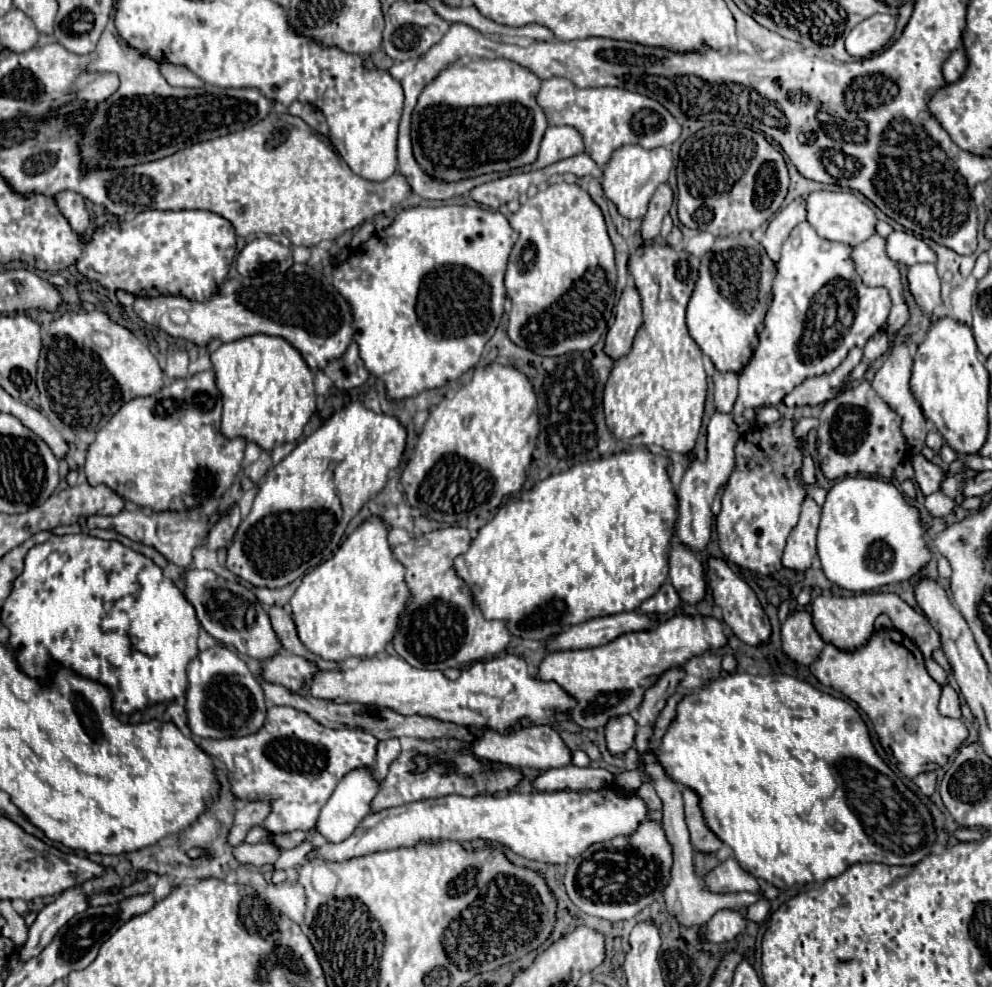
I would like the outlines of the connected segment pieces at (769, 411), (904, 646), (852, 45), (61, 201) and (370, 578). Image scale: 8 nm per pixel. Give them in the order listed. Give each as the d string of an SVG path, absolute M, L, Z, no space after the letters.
M759 408L757 410L757 424L759 426L767 426L767 424L779 420L779 418L781 418L781 414L779 414L777 408Z
M879 630L869 638L869 642L865 646L861 646L859 650L853 650L853 652L843 652L831 644L825 644L819 658L811 664L811 672L823 686L829 686L829 688L841 692L843 696L847 696L849 700L857 702L857 706L873 722L873 728L875 728L877 736L881 738L881 742L889 744L899 770L911 780L915 776L919 776L921 772L927 772L927 764L945 766L949 756L969 736L969 732L961 720L939 716L937 702L941 696L941 686L927 674L921 650L899 630Z
M873 14L871 18L863 20L849 32L845 48L853 58L865 58L871 56L873 52L879 52L891 40L893 32L895 32L895 22L891 16Z
M63 190L61 194L55 196L57 208L61 210L61 214L69 220L69 224L73 226L75 232L85 232L87 224L89 224L89 214L85 210L85 198L77 192L71 190Z
M379 518L367 520L361 528L357 528L333 554L331 560L307 572L291 598L291 614L297 626L297 634L305 648L323 660L341 664L343 660L355 658L371 658L381 654L385 646L393 640L397 630L399 614L403 612L409 588L403 580L405 568L393 558L391 548L387 544L387 526Z

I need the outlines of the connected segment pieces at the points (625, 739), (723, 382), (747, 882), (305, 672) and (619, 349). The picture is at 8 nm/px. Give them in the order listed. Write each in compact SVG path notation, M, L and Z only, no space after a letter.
M631 716L611 718L605 726L607 750L613 756L625 756L625 752L635 746L635 734L637 734L637 724Z
M715 370L715 374L713 374L715 408L719 412L731 412L733 410L733 404L737 400L737 380L739 380L739 374L733 374L733 372L721 374L719 370Z
M727 858L703 876L705 890L715 894L735 894L735 892L757 892L757 878L745 872L735 858Z
M279 650L271 658L263 660L261 664L261 680L273 682L279 686L285 686L289 690L297 690L303 686L303 682L317 672L317 666L307 662L301 656L293 656L285 650Z
M633 284L625 286L619 302L617 302L617 314L615 324L607 332L605 340L605 352L617 360L625 356L631 350L631 342L641 326L641 296L637 294L637 288Z

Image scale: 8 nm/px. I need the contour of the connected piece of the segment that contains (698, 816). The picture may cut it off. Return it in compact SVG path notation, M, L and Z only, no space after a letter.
M685 790L683 798L685 798L685 818L687 818L691 844L693 844L695 852L701 852L701 854L717 852L723 846L723 842L705 826L697 794L693 790Z

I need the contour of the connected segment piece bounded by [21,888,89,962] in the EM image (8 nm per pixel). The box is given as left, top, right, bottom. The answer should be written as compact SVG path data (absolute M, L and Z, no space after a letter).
M81 888L65 890L55 904L45 906L33 926L29 928L29 940L21 948L21 962L27 962L33 956L39 956L41 950L53 940L59 928L69 922L75 914L81 914L89 908L89 894Z

